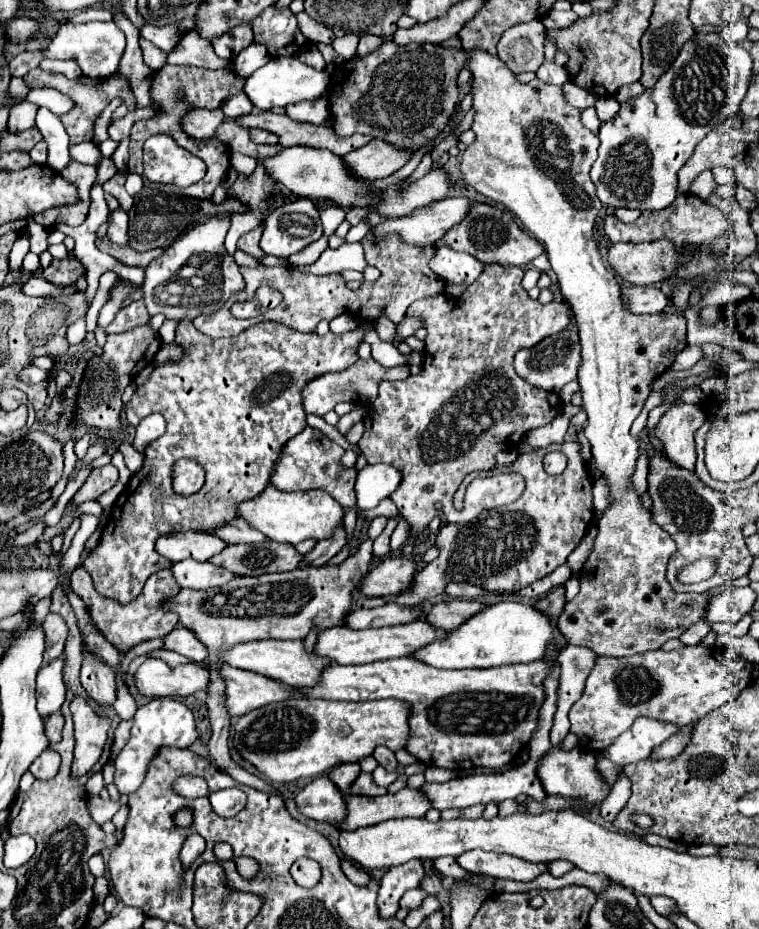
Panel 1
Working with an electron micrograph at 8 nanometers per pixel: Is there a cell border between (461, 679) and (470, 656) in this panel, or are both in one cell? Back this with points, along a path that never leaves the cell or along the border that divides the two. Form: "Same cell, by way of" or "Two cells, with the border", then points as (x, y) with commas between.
Two cells, with the border (411, 655), (412, 658), (424, 664), (441, 669), (488, 669), (508, 664), (532, 663), (542, 659)

